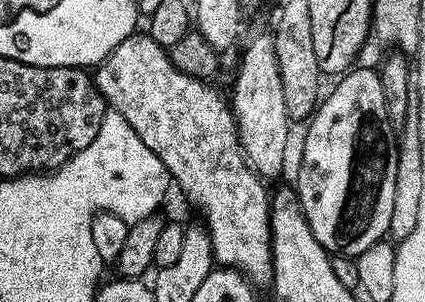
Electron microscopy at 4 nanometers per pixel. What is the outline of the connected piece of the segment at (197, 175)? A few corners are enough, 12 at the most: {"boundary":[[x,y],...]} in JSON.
{"boundary":[[148,34],[106,105],[202,212],[213,259],[272,285],[270,193],[230,101]]}

